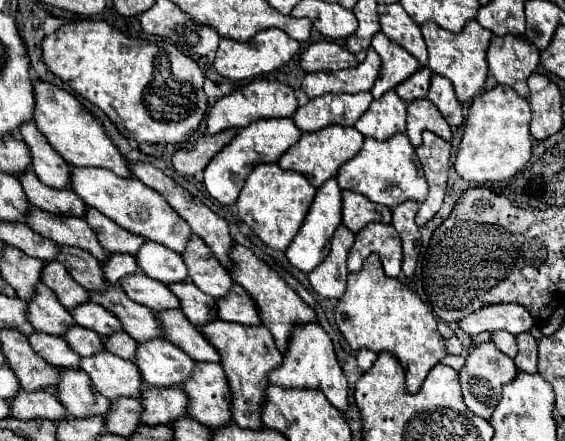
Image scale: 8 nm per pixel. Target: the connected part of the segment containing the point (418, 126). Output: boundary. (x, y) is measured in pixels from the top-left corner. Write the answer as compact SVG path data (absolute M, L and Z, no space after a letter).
M415 100L407 106L407 136L411 144L417 148L421 144L421 132L431 130L443 140L451 140L451 128L445 122L445 118L439 114L433 102Z

